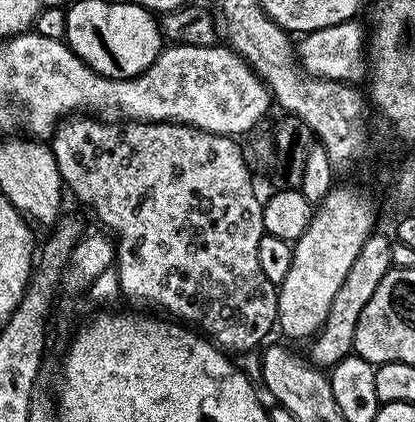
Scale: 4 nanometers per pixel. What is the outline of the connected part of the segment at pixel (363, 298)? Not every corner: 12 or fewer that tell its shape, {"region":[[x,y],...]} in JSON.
{"region":[[372,233],[310,339],[310,361],[352,353],[355,325],[393,267],[391,243]]}

